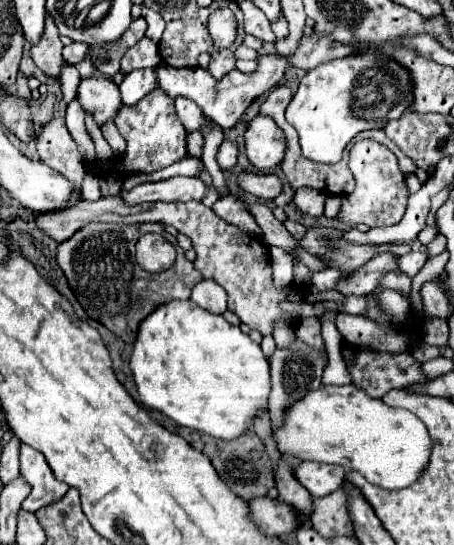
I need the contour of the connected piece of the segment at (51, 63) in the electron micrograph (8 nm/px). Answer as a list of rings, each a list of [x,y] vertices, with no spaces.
[[[45,19],[45,35],[41,37],[41,43],[37,43],[37,47],[31,47],[31,59],[35,61],[35,65],[53,79],[61,77],[61,69],[65,65],[63,57],[61,57],[61,49],[63,43],[59,39],[59,31],[53,23],[53,19]]]

